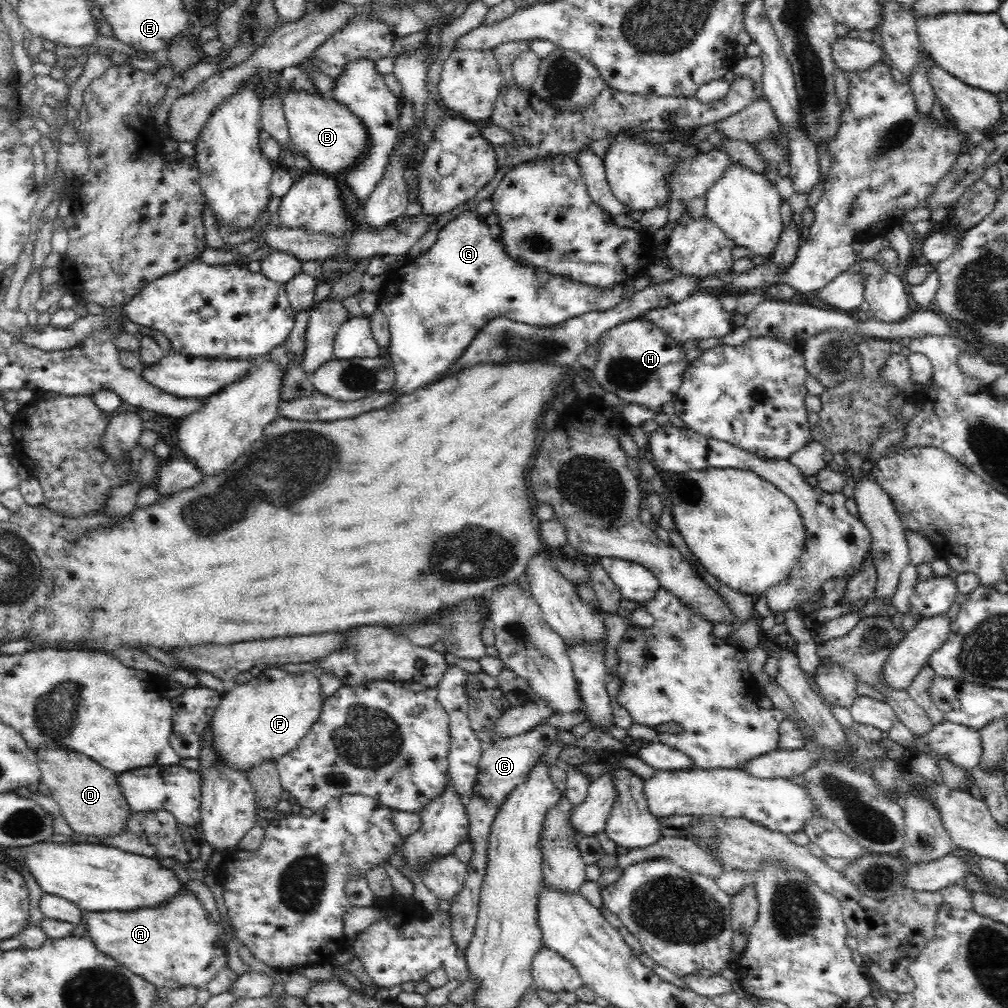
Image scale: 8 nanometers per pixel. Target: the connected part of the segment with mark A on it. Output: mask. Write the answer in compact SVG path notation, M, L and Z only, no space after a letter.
M186 885L182 893L172 897L167 904L158 905L154 909L138 909L130 913L90 913L82 910L78 922L84 925L88 938L100 952L156 987L164 987L167 990L188 986L203 989L221 969L227 968L226 950L218 946L222 938L220 928L194 891L187 889Z

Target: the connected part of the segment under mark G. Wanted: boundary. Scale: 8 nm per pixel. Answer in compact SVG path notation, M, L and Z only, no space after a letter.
M476 210L459 213L447 222L438 230L428 252L418 258L418 266L404 264L394 268L387 274L386 284L386 289L379 297L379 309L388 319L391 336L385 356L395 370L394 388L398 388L398 392L404 395L427 387L442 377L462 356L475 334L492 318L504 315L525 325L550 327L587 312L614 308L629 296L624 283L606 288L588 286L569 277L554 276L544 269L516 262L504 250L500 239L492 237L489 227Z

